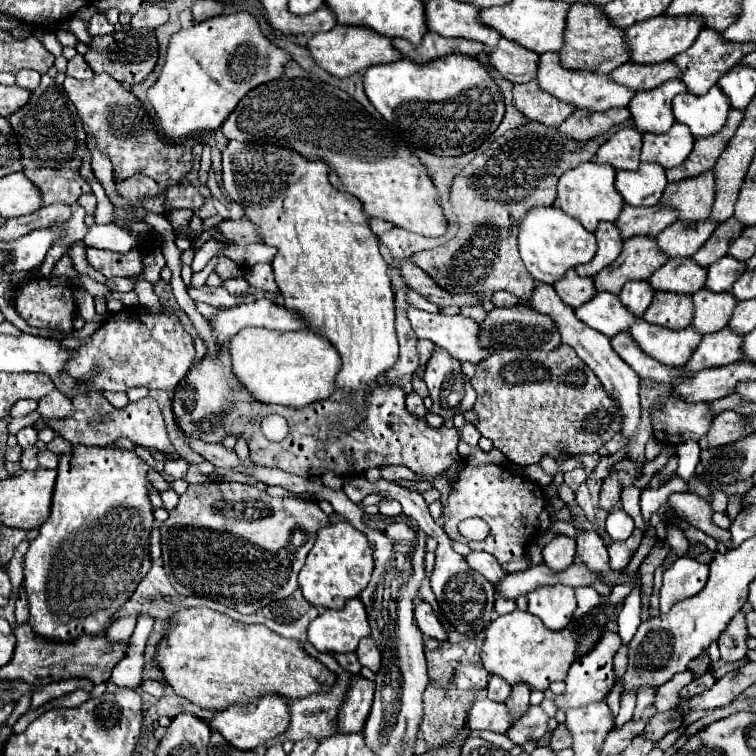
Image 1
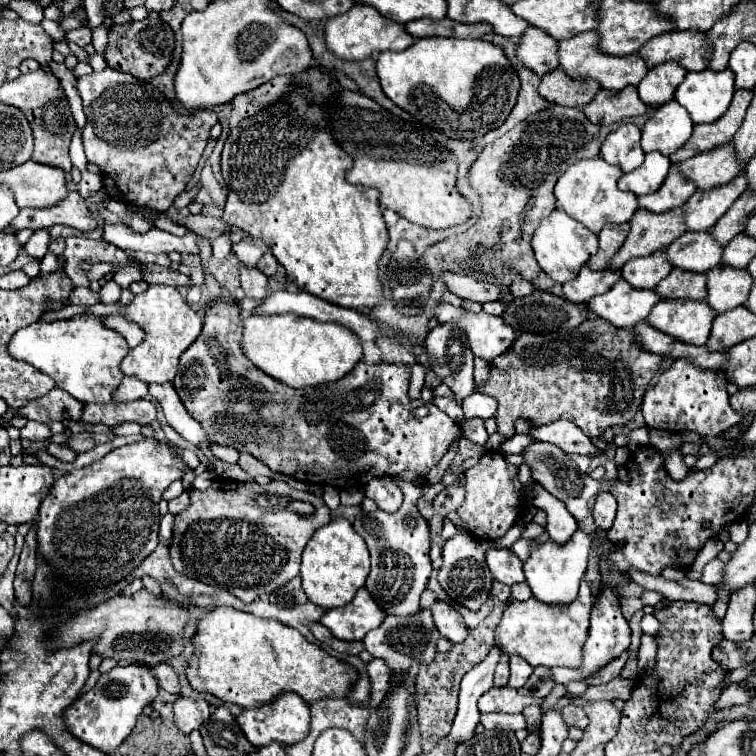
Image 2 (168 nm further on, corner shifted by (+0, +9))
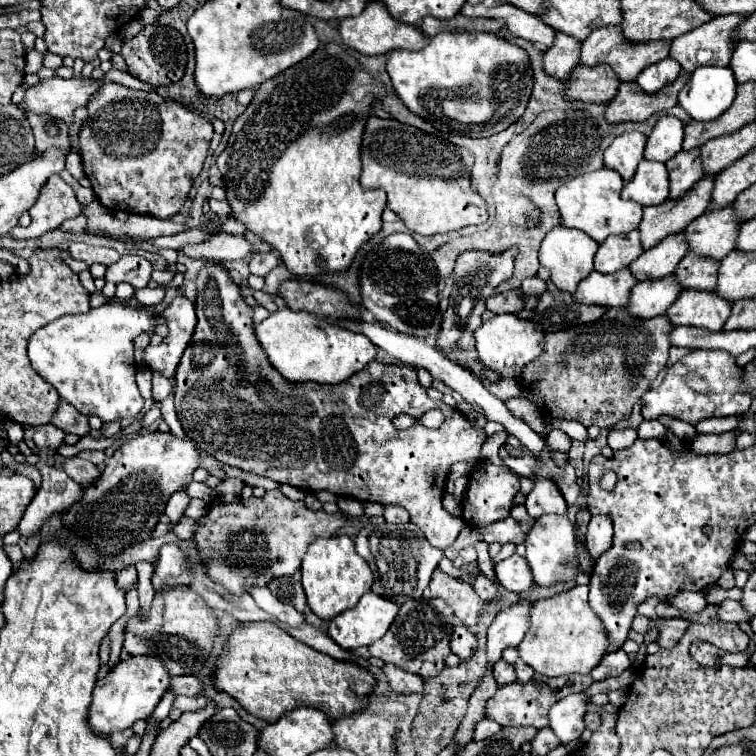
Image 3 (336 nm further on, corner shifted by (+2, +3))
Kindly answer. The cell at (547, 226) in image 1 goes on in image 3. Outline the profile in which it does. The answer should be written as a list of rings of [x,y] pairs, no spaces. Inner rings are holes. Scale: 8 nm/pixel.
[[[559,224],[551,232],[547,232],[545,240],[541,242],[539,264],[551,272],[551,280],[559,290],[573,294],[577,284],[585,276],[589,276],[589,272],[593,270],[593,256],[597,252],[597,248],[599,248],[599,244],[593,238],[589,238],[585,232]]]

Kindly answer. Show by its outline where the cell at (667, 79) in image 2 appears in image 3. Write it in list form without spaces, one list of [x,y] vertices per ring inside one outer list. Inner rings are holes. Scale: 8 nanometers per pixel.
[[[665,58],[657,64],[651,64],[637,76],[637,84],[643,88],[647,94],[659,92],[663,86],[675,82],[681,76],[681,66],[673,58]]]

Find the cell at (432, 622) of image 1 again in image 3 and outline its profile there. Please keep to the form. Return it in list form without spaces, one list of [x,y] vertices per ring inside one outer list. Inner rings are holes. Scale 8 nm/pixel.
[[[453,626],[453,636],[451,636],[451,652],[457,654],[459,658],[471,658],[473,652],[477,650],[477,638],[465,628],[465,626]]]

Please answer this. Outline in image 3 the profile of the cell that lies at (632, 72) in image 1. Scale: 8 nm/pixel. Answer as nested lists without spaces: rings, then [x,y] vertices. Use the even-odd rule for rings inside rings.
[[[719,16],[705,22],[693,32],[671,40],[669,58],[677,60],[687,74],[699,66],[729,66],[735,48],[731,32],[741,20],[741,16]]]

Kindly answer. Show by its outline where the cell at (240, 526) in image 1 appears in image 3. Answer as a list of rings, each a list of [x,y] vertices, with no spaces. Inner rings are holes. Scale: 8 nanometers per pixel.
[[[271,490],[261,498],[247,498],[231,504],[215,500],[209,506],[209,514],[197,520],[193,542],[205,574],[227,592],[241,596],[253,586],[261,588],[275,578],[295,574],[301,568],[309,544],[321,536],[335,536],[343,522],[343,514],[311,510],[305,502],[291,500],[281,490]]]

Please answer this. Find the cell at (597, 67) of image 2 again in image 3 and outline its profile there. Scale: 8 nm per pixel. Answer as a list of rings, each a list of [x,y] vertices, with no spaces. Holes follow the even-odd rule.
[[[609,26],[609,28],[599,28],[591,32],[583,42],[581,42],[581,58],[579,64],[585,66],[609,66],[613,68],[615,76],[619,82],[635,82],[635,78],[651,64],[657,64],[659,60],[669,56],[669,44],[671,42],[659,42],[659,44],[627,44],[623,40],[621,28],[619,26]]]

